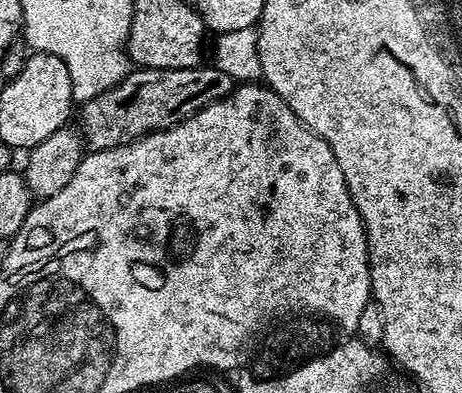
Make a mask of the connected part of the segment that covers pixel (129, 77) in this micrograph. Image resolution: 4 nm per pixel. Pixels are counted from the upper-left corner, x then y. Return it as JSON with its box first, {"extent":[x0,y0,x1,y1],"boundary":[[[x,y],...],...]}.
{"extent":[77,65,236,151],"boundary":[[[214,65],[185,69],[131,69],[116,87],[88,99],[78,108],[77,130],[91,151],[108,151],[150,135],[152,131],[176,127],[217,100],[228,98],[236,86],[229,73],[221,73],[221,69]]]}

